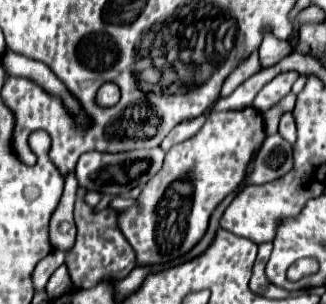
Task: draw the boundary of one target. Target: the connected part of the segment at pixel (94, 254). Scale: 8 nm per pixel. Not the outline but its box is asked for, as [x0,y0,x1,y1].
[66,190,134,288]

